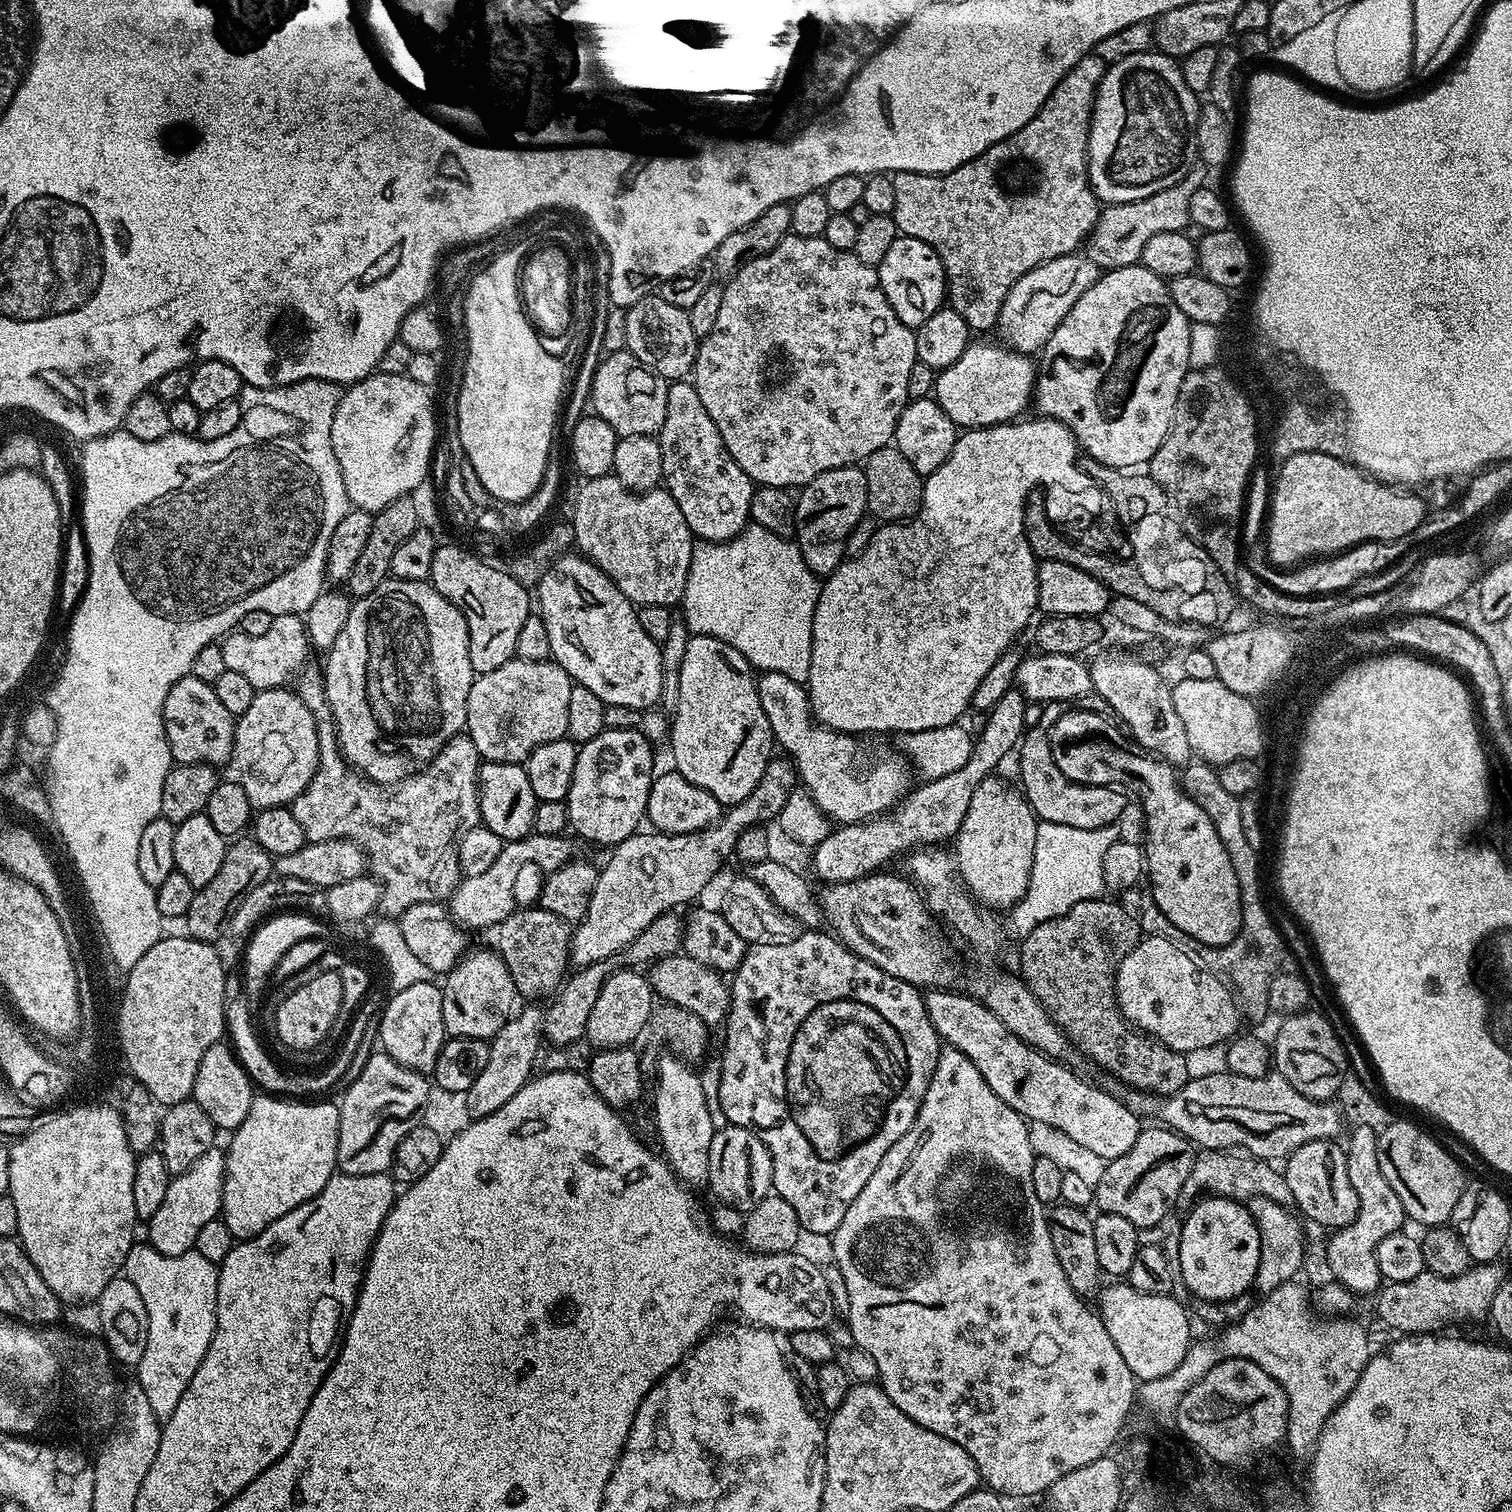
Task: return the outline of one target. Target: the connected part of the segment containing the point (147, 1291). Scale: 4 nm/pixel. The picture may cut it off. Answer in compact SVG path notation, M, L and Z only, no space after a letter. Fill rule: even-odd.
M147 1242L133 1243L130 1254L126 1254L126 1262L122 1269L123 1279L134 1282L138 1294L142 1294L142 1303L146 1306L148 1319L148 1337L146 1350L142 1353L140 1363L135 1365L135 1379L142 1386L146 1399L150 1402L150 1410L154 1410L156 1419L163 1422L174 1414L178 1400L186 1394L186 1386L190 1386L190 1378L198 1370L202 1358L206 1358L206 1350L216 1333L216 1299L218 1298L219 1267L202 1258L202 1254L190 1251L177 1256L167 1256L154 1250Z

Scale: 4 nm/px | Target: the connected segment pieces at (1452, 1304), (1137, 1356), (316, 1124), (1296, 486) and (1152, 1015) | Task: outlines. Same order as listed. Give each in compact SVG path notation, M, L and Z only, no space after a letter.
M1496 1262L1476 1264L1454 1278L1442 1278L1425 1270L1410 1282L1385 1283L1374 1296L1376 1312L1396 1334L1436 1334L1451 1329L1451 1324L1472 1324L1491 1313L1494 1294L1498 1294L1506 1275L1500 1266Z
M1127 1282L1109 1284L1112 1285L1101 1287L1098 1293L1098 1315L1110 1338L1114 1338L1114 1346L1118 1346L1126 1366L1130 1366L1132 1375L1143 1382L1166 1378L1166 1374L1178 1370L1194 1342L1194 1335L1188 1312L1175 1300L1175 1295L1146 1294L1142 1290L1134 1290L1134 1286Z
M256 1094L253 1095L252 1105L250 1106L250 1114L246 1114L246 1118L242 1118L242 1126L238 1126L231 1133L232 1141L226 1144L224 1153L224 1185L222 1186L222 1206L220 1211L222 1219L226 1222L226 1226L230 1230L233 1241L239 1242L249 1240L251 1236L262 1234L262 1230L266 1230L266 1226L270 1226L278 1218L282 1218L282 1214L290 1214L290 1210L294 1210L298 1206L302 1206L302 1202L306 1202L310 1198L314 1198L322 1190L322 1186L326 1186L326 1182L337 1171L336 1155L338 1154L338 1134L340 1133L340 1110L335 1103L333 1104L296 1104L292 1098L277 1098L272 1094Z
M1294 452L1279 467L1276 489L1272 492L1272 509L1268 512L1268 556L1273 565L1285 570L1313 558L1335 556L1368 540L1400 540L1426 519L1426 504L1419 495L1411 496L1408 493L1411 491L1397 490L1330 454Z
M1144 936L1116 971L1116 1001L1129 1024L1175 1052L1193 1054L1237 1035L1241 1013L1219 975L1204 971L1166 938Z

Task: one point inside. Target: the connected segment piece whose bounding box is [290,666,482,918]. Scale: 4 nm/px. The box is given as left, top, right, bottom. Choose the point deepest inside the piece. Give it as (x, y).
(410, 832)

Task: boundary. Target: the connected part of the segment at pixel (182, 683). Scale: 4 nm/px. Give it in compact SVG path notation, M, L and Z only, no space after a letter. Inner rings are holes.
M186 675L176 683L166 694L166 702L162 706L162 718L164 719L164 733L170 746L170 754L176 764L210 764L213 766L227 765L232 759L232 747L234 746L234 736L237 717L222 706L218 699L215 687L206 682L198 682L198 678Z

